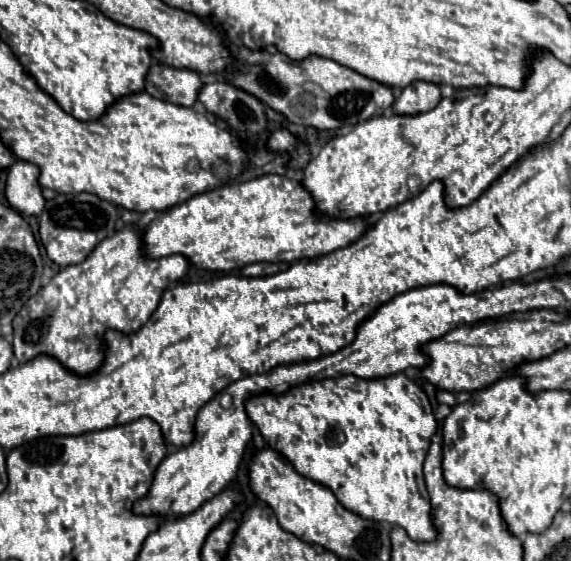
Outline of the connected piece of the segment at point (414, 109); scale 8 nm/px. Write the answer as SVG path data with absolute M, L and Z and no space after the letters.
M415 81L403 89L401 97L393 103L393 113L397 115L417 115L431 111L441 101L439 85L427 81Z

